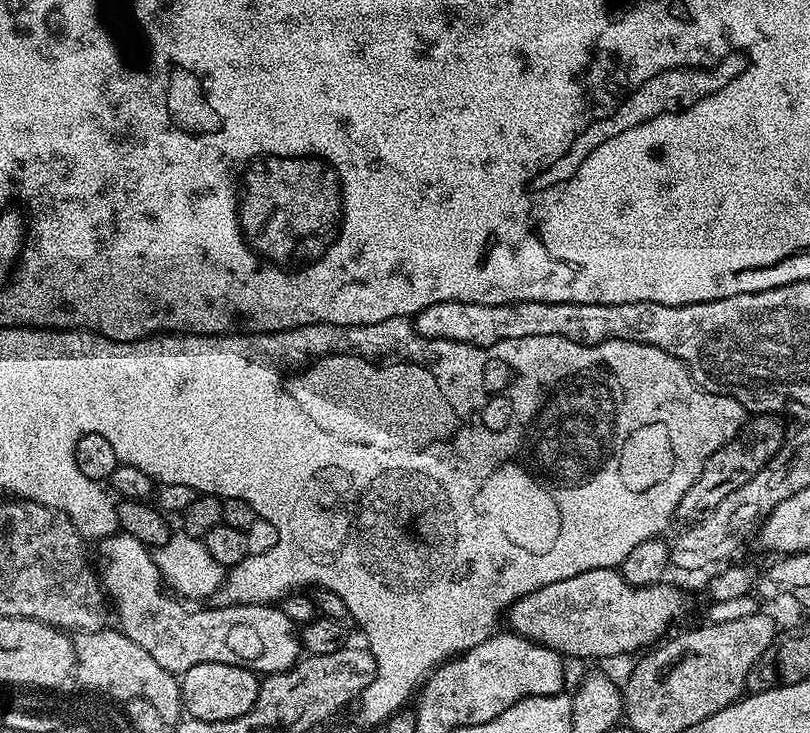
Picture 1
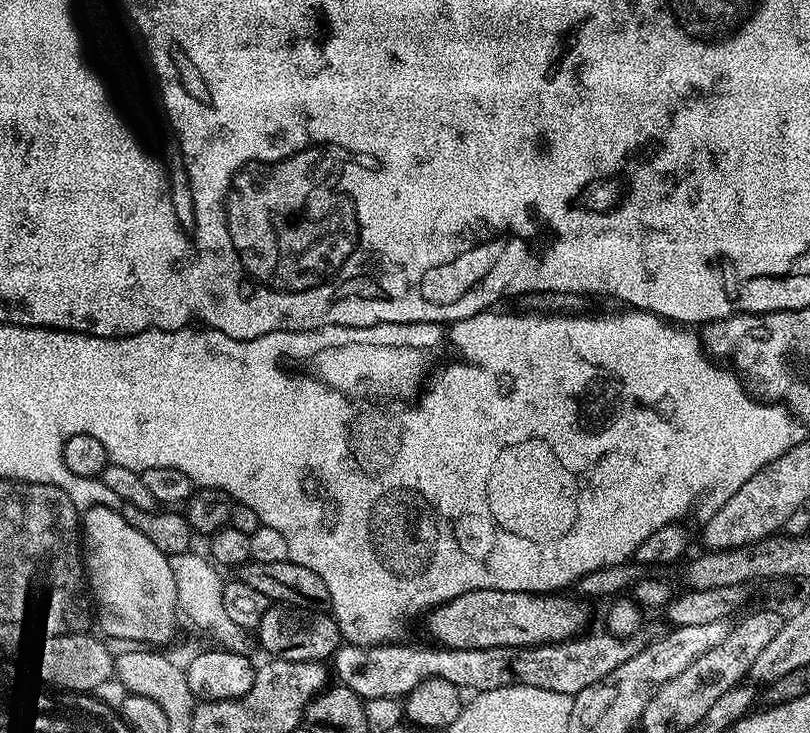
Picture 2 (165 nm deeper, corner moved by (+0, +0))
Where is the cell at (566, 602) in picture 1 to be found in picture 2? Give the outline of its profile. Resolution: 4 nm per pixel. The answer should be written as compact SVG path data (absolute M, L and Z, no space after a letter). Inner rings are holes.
M470 590L427 613L428 632L439 647L458 650L560 644L581 635L588 620L588 612L583 608L585 605L571 595L564 595L568 594Z

